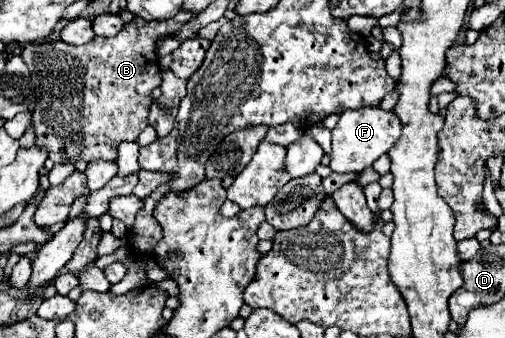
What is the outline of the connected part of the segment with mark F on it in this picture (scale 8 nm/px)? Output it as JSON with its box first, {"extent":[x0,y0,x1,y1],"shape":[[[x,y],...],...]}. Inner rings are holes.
{"extent":[330,107,400,173],"shape":[[[364,107],[356,111],[344,111],[332,129],[332,153],[330,153],[330,169],[336,173],[360,173],[370,167],[378,157],[386,155],[400,139],[400,123],[396,115],[390,111],[382,111],[380,107]]]}

